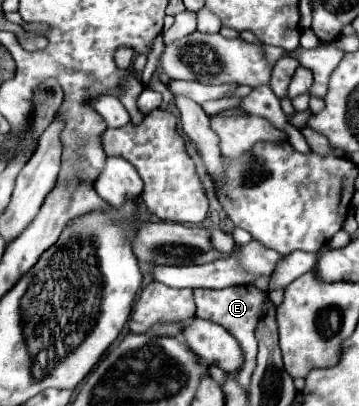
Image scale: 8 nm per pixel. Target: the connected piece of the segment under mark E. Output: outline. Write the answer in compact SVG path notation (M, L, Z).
M242 285L242 287L226 287L226 289L196 289L194 291L194 301L196 301L196 317L202 319L210 319L218 325L222 325L228 333L232 333L236 337L236 341L240 343L242 351L244 351L244 363L242 367L234 373L234 379L248 389L250 385L250 377L254 371L254 361L256 361L256 353L258 353L258 341L256 341L256 325L258 325L258 317L262 313L262 301L266 297L262 297L262 293L258 293L258 289L254 289L254 285Z

